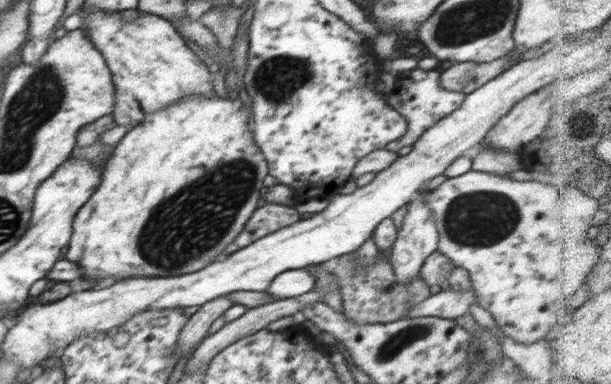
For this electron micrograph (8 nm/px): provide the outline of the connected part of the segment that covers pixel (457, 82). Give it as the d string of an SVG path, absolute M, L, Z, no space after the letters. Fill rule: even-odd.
M503 56L499 59L493 59L491 62L485 62L478 68L466 61L465 63L453 64L440 73L440 82L442 87L448 91L463 92L465 95L469 95L475 89L483 87L492 78L501 75L515 64L515 61L519 61L519 59Z

